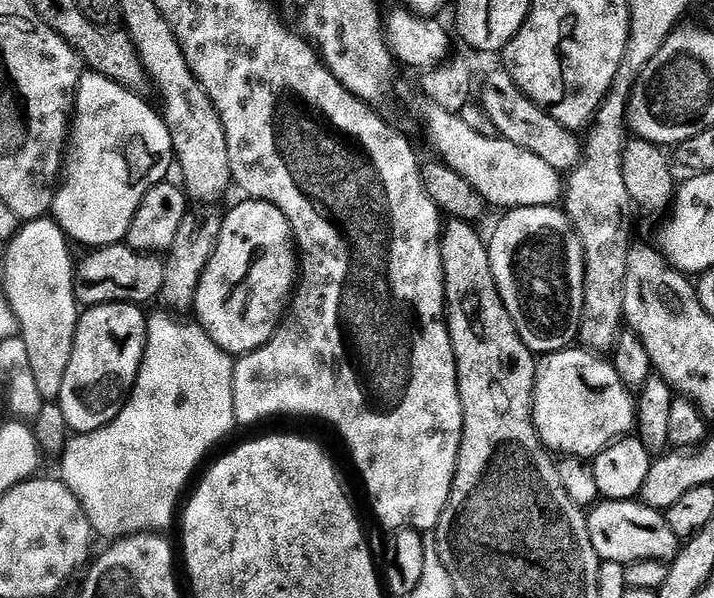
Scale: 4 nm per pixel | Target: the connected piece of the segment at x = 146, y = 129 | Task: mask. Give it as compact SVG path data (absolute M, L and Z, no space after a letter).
M84 74L80 77L80 87L76 90L74 119L70 124L70 139L67 141L66 155L62 161L62 179L59 181L54 193L54 219L63 228L64 235L71 238L75 243L77 240L80 244L92 244L88 246L91 246L93 249L106 248L109 244L121 243L127 237L128 231L130 230L130 222L140 208L142 198L147 194L148 189L152 185L163 181L167 167L174 161L170 130L164 125L163 115L153 105L152 109L142 97L136 95L140 94L137 94L131 88L123 88L120 84L114 83L113 80L105 76Z

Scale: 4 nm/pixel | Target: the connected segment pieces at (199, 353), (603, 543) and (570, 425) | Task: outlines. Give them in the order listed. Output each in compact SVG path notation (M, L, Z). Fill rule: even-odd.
M164 312L147 317L144 361L120 413L97 432L76 434L62 453L64 485L78 498L97 537L119 538L137 532L164 530L172 524L176 499L200 459L236 424L232 369L234 360L211 340L199 323L183 324Z
M601 499L587 509L588 533L590 542L594 542L594 550L599 554L601 561L613 560L625 566L633 564L636 560L662 560L670 562L680 551L681 541L670 530L667 515L663 511L649 508L647 503L639 499L608 500Z
M583 346L549 352L536 365L532 421L545 448L564 456L595 458L608 445L627 437L637 423L633 393L618 378L611 359ZM584 380L596 380L596 388Z

